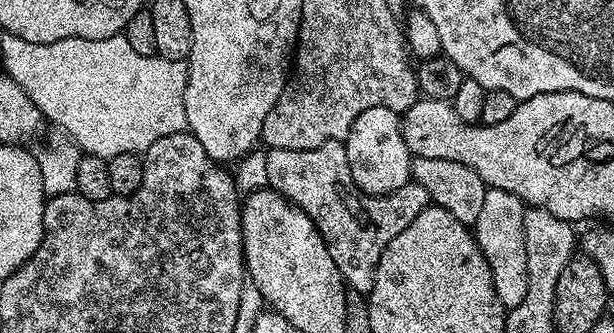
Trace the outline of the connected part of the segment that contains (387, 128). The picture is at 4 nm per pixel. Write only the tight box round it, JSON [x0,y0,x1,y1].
[343,105,413,196]

